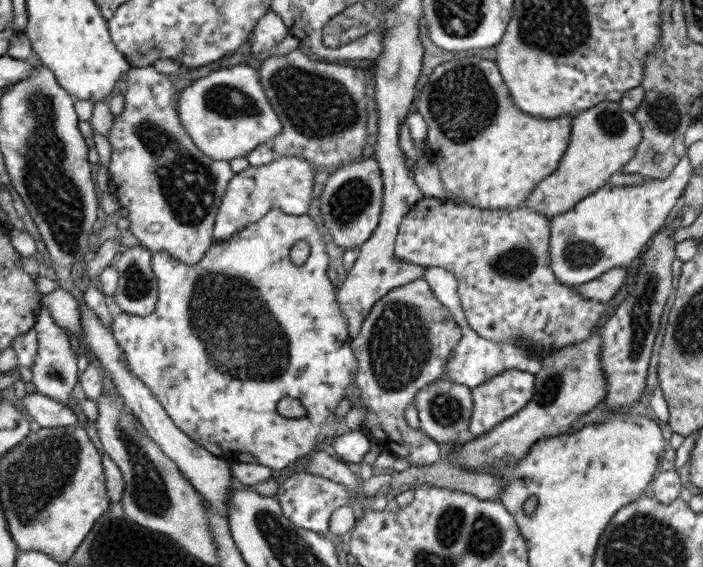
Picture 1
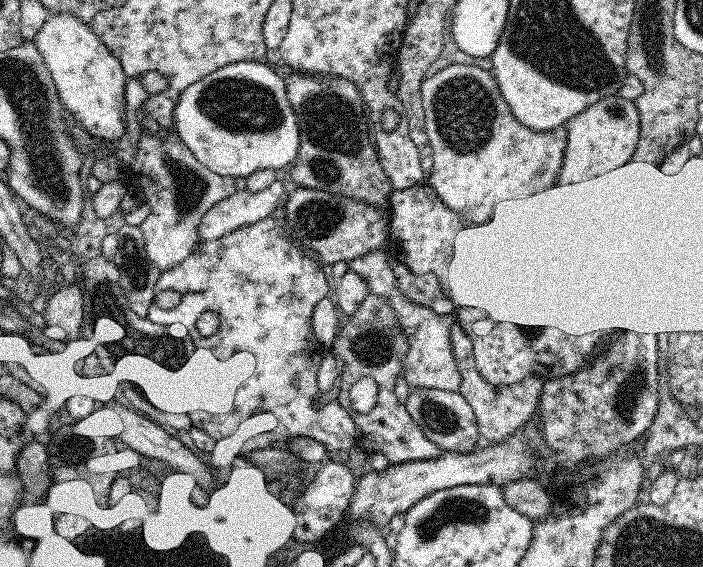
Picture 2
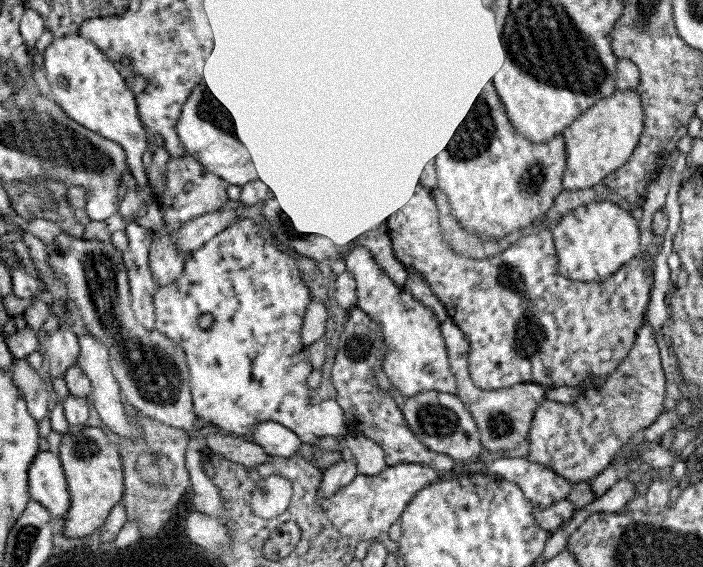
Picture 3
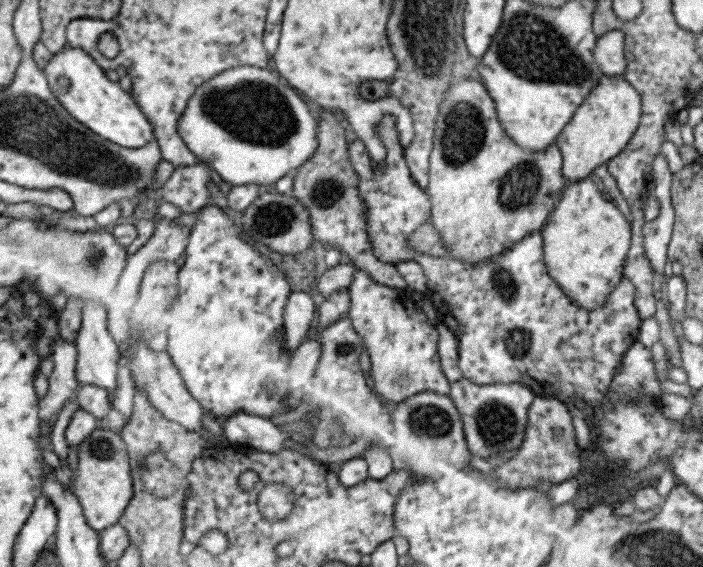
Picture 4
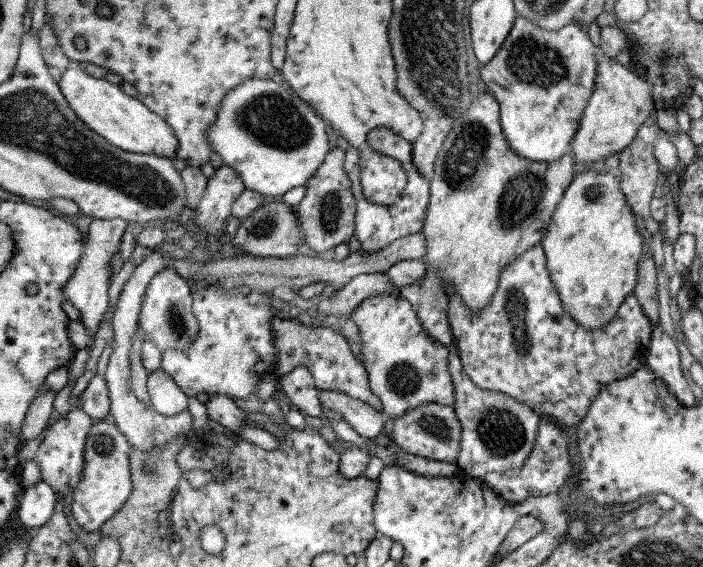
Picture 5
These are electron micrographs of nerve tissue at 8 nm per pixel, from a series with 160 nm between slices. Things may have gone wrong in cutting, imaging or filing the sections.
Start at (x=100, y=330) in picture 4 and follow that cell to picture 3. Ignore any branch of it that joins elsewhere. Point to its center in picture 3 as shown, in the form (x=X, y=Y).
(x=93, y=358)

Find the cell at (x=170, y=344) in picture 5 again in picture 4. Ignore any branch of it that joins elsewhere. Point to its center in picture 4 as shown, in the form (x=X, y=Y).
(x=158, y=289)

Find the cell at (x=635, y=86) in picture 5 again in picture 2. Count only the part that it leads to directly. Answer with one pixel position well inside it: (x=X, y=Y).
(x=598, y=143)

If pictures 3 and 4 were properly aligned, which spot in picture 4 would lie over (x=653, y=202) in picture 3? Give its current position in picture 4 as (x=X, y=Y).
(x=647, y=199)

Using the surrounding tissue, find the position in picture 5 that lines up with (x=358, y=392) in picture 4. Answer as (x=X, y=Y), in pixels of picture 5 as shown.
(x=365, y=394)

